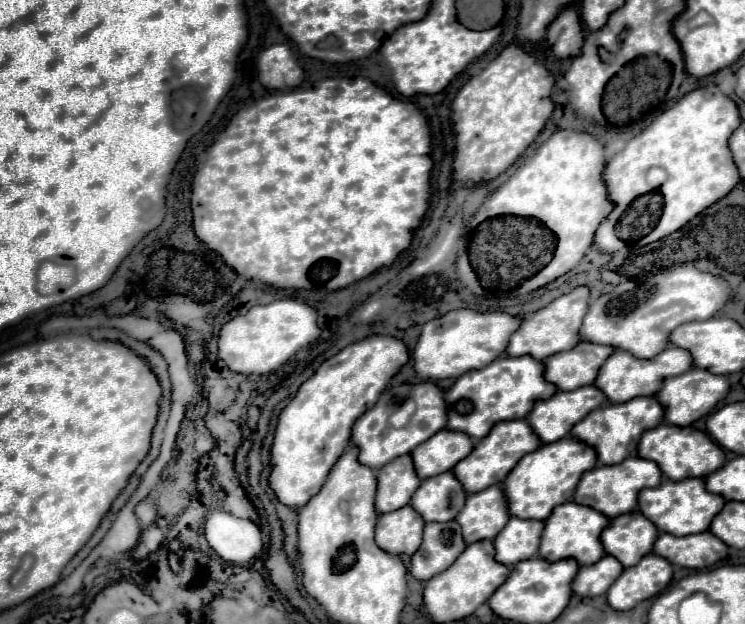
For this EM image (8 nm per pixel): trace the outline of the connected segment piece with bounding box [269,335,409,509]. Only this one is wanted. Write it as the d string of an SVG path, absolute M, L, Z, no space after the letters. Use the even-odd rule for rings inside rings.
M371 335L367 339L361 339L357 343L347 345L343 351L333 355L331 359L323 361L321 367L315 371L313 377L309 377L297 391L297 395L291 399L291 403L281 411L275 441L271 449L273 459L273 471L269 477L269 485L275 491L277 499L287 507L303 507L313 495L319 493L323 487L327 473L335 465L335 461L341 457L341 453L351 443L351 427L357 421L361 413L371 409L379 395L389 385L391 377L409 361L407 345L401 339L389 337L389 335Z

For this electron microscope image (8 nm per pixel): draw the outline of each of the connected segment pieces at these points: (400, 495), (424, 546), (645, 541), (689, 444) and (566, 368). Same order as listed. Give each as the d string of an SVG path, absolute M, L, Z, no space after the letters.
M401 455L399 459L393 459L391 463L383 465L377 471L377 479L377 513L389 513L405 507L411 501L417 487L421 485L411 455Z
M445 521L445 523L427 523L425 525L425 535L419 551L411 557L411 575L417 581L429 581L435 577L439 571L445 571L467 547L461 535L461 527L457 521Z
M631 511L615 517L603 531L601 541L605 545L605 551L609 555L615 555L623 567L633 567L641 557L653 551L657 535L657 527L641 511Z
M661 423L659 427L643 433L637 451L643 459L655 461L661 467L663 475L669 479L685 479L691 475L707 477L709 473L713 473L725 465L725 451L707 433L703 433L691 425L677 427L677 425Z
M581 341L571 351L561 351L545 359L545 379L555 383L561 391L591 385L599 367L613 353L613 347Z

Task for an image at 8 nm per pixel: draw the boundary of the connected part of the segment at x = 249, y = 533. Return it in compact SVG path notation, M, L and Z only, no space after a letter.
M213 511L207 517L205 537L213 551L231 563L245 563L263 551L259 525L225 511Z

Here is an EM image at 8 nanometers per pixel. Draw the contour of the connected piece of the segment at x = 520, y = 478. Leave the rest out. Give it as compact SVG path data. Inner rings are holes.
M563 437L555 443L541 445L537 451L527 453L503 483L509 501L509 513L519 519L545 521L559 503L567 503L573 499L581 475L593 469L595 465L597 465L595 449L579 439Z

